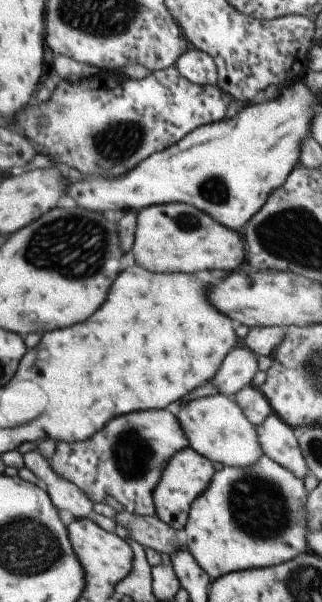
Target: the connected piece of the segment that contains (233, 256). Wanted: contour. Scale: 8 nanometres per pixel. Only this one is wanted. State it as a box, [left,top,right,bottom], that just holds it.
[132,203,244,272]

